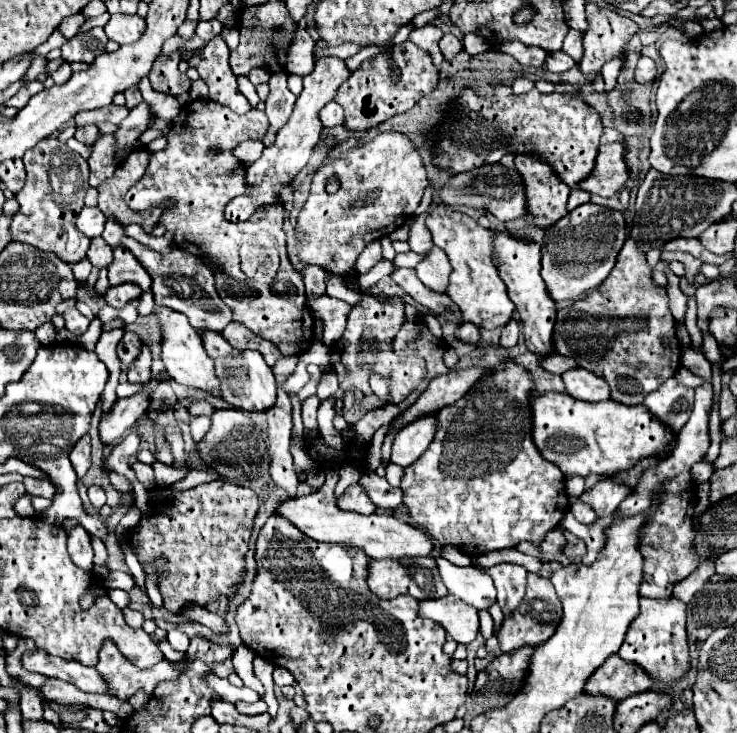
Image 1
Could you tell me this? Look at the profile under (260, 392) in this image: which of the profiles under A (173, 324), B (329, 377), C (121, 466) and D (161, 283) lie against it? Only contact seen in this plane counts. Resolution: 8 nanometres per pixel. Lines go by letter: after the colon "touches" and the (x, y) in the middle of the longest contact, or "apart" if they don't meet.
A: touches (214, 367)
B: apart
C: apart
D: touches (212, 330)

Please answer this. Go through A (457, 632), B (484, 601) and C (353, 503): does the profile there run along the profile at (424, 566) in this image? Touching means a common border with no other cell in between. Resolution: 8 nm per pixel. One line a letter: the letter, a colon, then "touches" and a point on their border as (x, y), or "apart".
A: touches (435, 598)
B: touches (440, 577)
C: apart

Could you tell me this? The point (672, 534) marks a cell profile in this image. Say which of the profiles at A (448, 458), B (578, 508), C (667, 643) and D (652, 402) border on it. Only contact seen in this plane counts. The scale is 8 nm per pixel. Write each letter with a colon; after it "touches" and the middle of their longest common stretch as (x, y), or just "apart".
A: touches (563, 518)
B: touches (582, 522)
C: touches (654, 597)
D: touches (691, 410)

